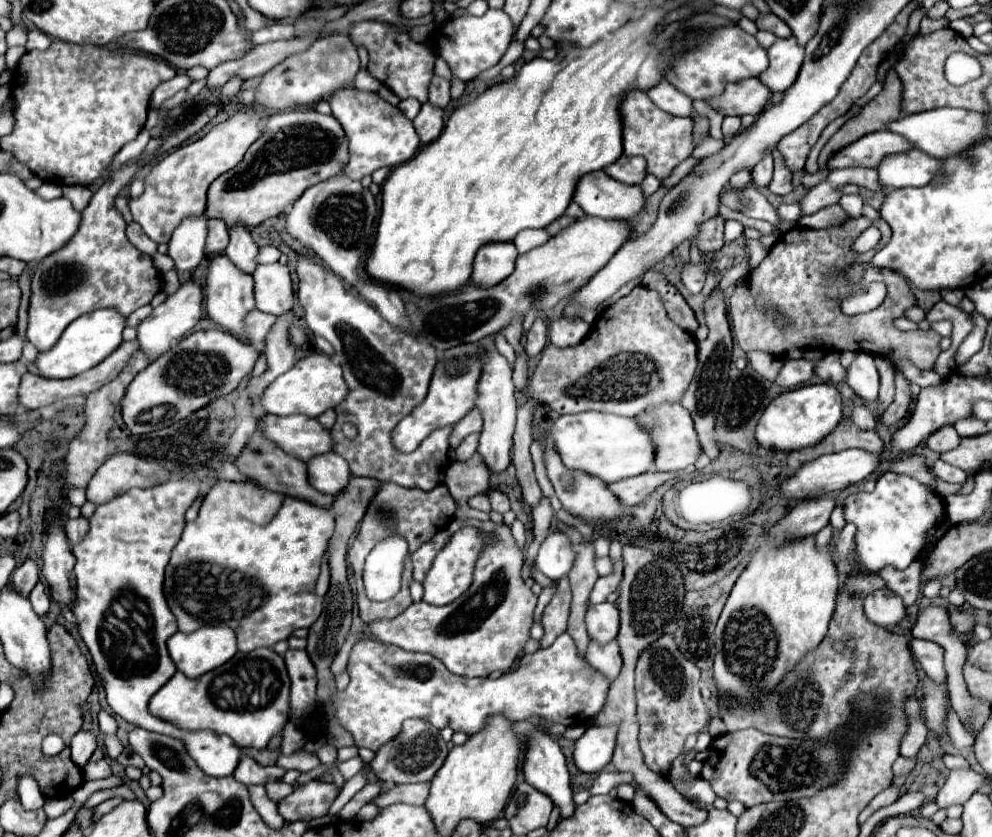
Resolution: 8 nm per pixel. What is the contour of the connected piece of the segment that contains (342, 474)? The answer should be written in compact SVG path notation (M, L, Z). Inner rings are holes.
M334 452L314 456L308 462L308 480L316 490L324 494L336 496L340 490L348 486L350 478L352 472L348 468L348 462Z

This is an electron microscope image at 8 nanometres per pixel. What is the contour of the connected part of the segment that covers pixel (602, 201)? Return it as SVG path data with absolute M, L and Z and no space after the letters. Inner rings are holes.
M596 170L596 172L584 174L580 178L580 182L576 186L574 202L578 202L588 216L596 216L596 218L604 218L604 220L630 220L632 216L636 216L638 212L642 212L646 208L648 198L644 196L640 186L622 184L622 182L610 178L604 170Z

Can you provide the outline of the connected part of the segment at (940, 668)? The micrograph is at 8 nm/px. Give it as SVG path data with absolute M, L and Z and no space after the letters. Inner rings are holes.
M912 638L912 644L910 644L910 652L912 656L916 656L918 664L922 666L922 670L934 678L934 680L944 680L946 682L946 672L944 672L944 650L934 644L934 642L928 642L928 640L918 640L918 638Z

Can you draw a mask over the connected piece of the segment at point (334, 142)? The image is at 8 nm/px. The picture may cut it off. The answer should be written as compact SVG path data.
M316 110L272 114L262 136L248 148L244 160L236 168L218 176L210 186L206 214L224 220L228 228L234 224L254 228L266 218L282 214L306 188L340 174L346 162L348 138L334 116L324 116Z

